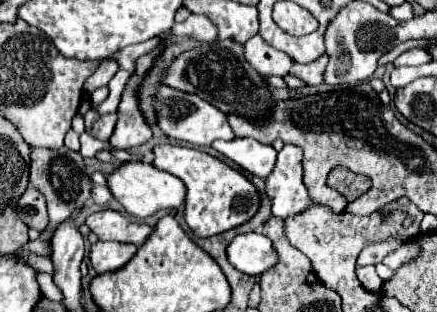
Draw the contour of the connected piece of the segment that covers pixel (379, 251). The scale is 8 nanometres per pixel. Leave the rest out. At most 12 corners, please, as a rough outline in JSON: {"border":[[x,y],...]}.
{"border":[[390,238],[367,246],[356,268],[377,264],[393,252],[400,240]]}

